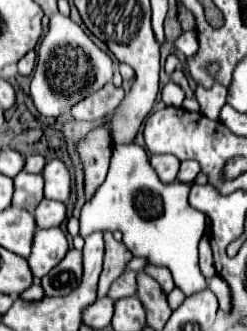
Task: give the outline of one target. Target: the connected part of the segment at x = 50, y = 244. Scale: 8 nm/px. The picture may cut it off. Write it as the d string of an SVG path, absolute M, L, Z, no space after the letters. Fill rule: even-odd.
M59 227L37 229L31 245L31 257L27 257L29 269L35 279L47 275L67 253L69 245L65 233Z

